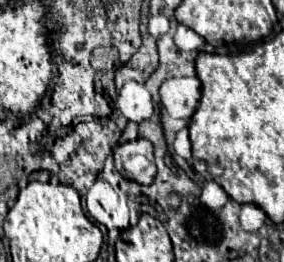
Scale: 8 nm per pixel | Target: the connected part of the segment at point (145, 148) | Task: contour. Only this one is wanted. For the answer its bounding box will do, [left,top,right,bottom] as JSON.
[115,139,157,185]

